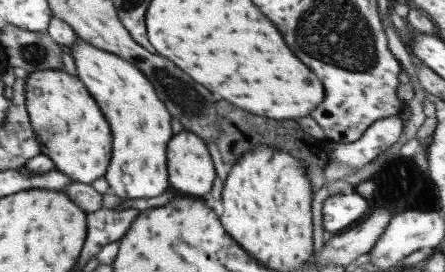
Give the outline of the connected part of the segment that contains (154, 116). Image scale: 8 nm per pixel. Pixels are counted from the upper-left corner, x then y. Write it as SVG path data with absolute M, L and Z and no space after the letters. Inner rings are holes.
M78 38L69 49L78 80L82 81L109 124L111 157L103 176L110 186L108 192L123 200L154 198L162 194L168 186L166 143L172 136L171 116L165 104L156 96L146 76L128 61Z

